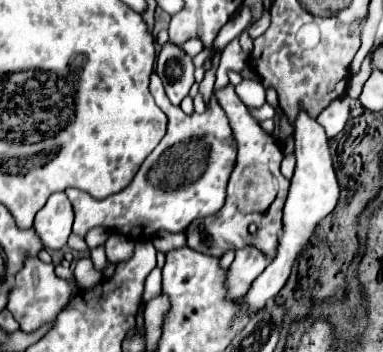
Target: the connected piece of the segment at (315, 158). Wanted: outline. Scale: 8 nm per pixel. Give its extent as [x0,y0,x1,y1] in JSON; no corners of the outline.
[241,110,339,318]

